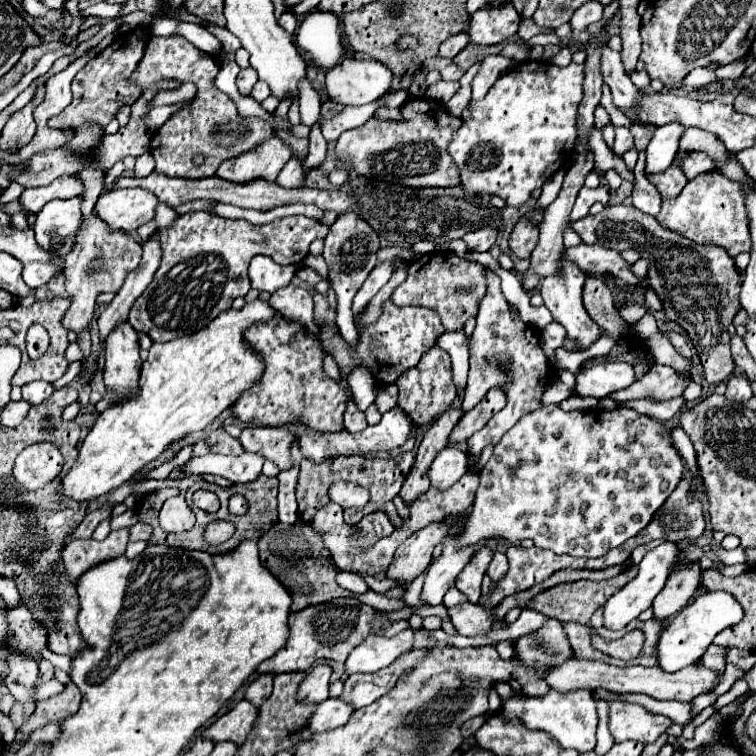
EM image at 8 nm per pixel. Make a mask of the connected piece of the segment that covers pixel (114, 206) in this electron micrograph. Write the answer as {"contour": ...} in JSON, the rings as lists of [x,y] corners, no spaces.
{"contour":[[[116,189],[102,193],[94,211],[112,231],[134,231],[154,219],[158,201],[146,189]]]}

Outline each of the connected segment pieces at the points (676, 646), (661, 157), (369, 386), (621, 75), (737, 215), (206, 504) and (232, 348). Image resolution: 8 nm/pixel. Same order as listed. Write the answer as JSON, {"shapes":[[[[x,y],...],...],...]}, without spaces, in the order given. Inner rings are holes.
{"shapes":[[[[716,591],[716,593],[702,593],[694,599],[692,605],[686,605],[662,631],[660,641],[658,641],[658,667],[666,673],[674,673],[686,665],[692,665],[694,661],[698,661],[708,645],[712,643],[712,639],[726,627],[736,625],[740,619],[744,617],[744,611],[740,607],[740,603],[724,591]]],[[[678,121],[666,123],[654,131],[654,137],[646,149],[648,173],[662,173],[674,161],[682,135],[684,135],[684,125]]],[[[356,369],[356,373],[352,373],[352,377],[348,377],[350,385],[352,385],[352,393],[354,393],[354,403],[358,405],[360,411],[366,411],[374,399],[376,399],[376,381],[372,381],[372,377],[368,377],[368,373],[364,373],[364,369]]],[[[602,45],[602,55],[600,55],[600,71],[604,77],[604,83],[612,89],[614,105],[622,111],[628,111],[632,103],[640,99],[638,87],[632,85],[630,75],[624,71],[620,53],[612,51],[608,45]]],[[[716,171],[694,177],[682,189],[680,197],[672,201],[662,201],[662,211],[656,219],[662,227],[688,237],[694,243],[712,243],[728,249],[730,257],[752,251],[746,193],[738,181],[728,181]]],[[[202,491],[202,509],[206,511],[206,513],[216,513],[218,509],[220,509],[220,503],[218,503],[218,497],[214,495],[214,493],[210,493],[210,491]]],[[[252,301],[246,303],[244,309],[228,309],[220,313],[214,321],[208,323],[208,327],[200,329],[198,333],[178,337],[168,343],[154,343],[150,347],[150,355],[142,365],[140,373],[140,395],[128,401],[122,401],[116,407],[106,409],[96,419],[94,427],[84,437],[78,459],[72,465],[72,469],[62,477],[62,483],[58,487],[58,495],[64,495],[66,499],[74,499],[76,503],[82,501],[94,501],[100,495],[106,495],[108,491],[120,487],[122,483],[130,481],[134,475],[138,475],[144,465],[158,459],[172,443],[184,439],[190,433],[196,433],[210,425],[224,409],[236,401],[238,393],[244,391],[248,385],[254,385],[260,379],[260,373],[264,371],[264,363],[260,361],[260,355],[252,353],[248,345],[244,343],[244,329],[248,329],[256,321],[268,321],[276,317],[278,313],[266,303],[266,301]]]]}

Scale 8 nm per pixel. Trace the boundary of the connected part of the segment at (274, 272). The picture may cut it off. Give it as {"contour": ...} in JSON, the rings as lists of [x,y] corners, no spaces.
{"contour":[[[254,257],[250,261],[250,269],[248,269],[248,277],[252,281],[252,287],[258,291],[268,291],[274,293],[280,287],[286,287],[290,283],[290,279],[296,273],[296,265],[276,265],[270,257]]]}

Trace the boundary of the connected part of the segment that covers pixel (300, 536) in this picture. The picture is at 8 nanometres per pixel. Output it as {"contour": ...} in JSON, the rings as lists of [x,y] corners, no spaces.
{"contour":[[[276,523],[268,533],[264,533],[258,541],[258,555],[260,563],[286,587],[286,591],[292,597],[292,611],[304,609],[310,603],[324,603],[334,597],[354,597],[346,589],[340,589],[334,581],[336,571],[332,569],[334,563],[330,559],[330,553],[322,545],[322,537],[312,531],[308,523],[300,525],[286,525],[286,523]]]}

